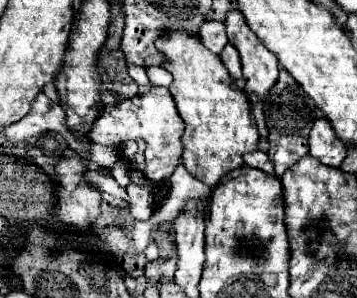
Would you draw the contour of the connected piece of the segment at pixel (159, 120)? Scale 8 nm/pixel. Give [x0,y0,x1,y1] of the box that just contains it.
[89,87,183,181]

